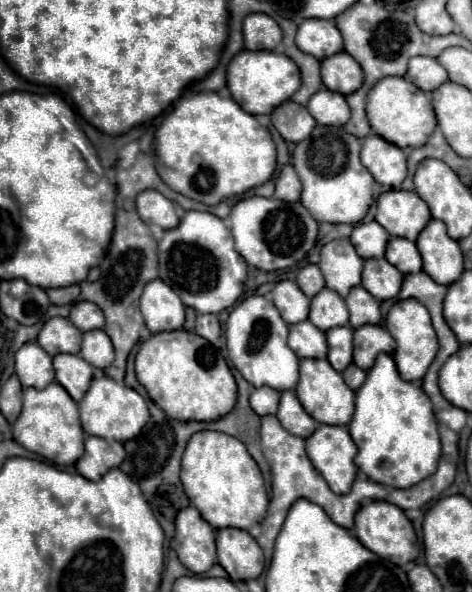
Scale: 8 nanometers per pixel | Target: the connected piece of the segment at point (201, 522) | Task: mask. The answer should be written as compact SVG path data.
M193 505L177 515L171 547L179 561L193 573L205 573L217 561L215 533Z

